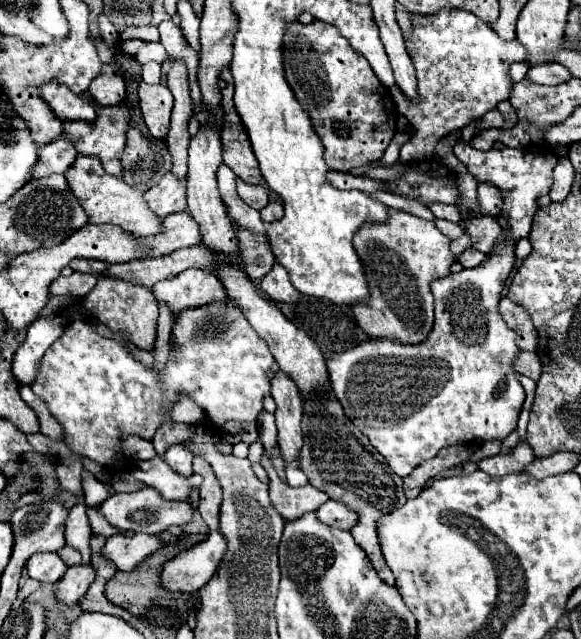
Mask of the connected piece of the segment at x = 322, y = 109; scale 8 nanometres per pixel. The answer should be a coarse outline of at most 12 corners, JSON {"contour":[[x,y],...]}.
{"contour":[[328,23],[284,35],[332,171],[382,159],[396,107]]}

